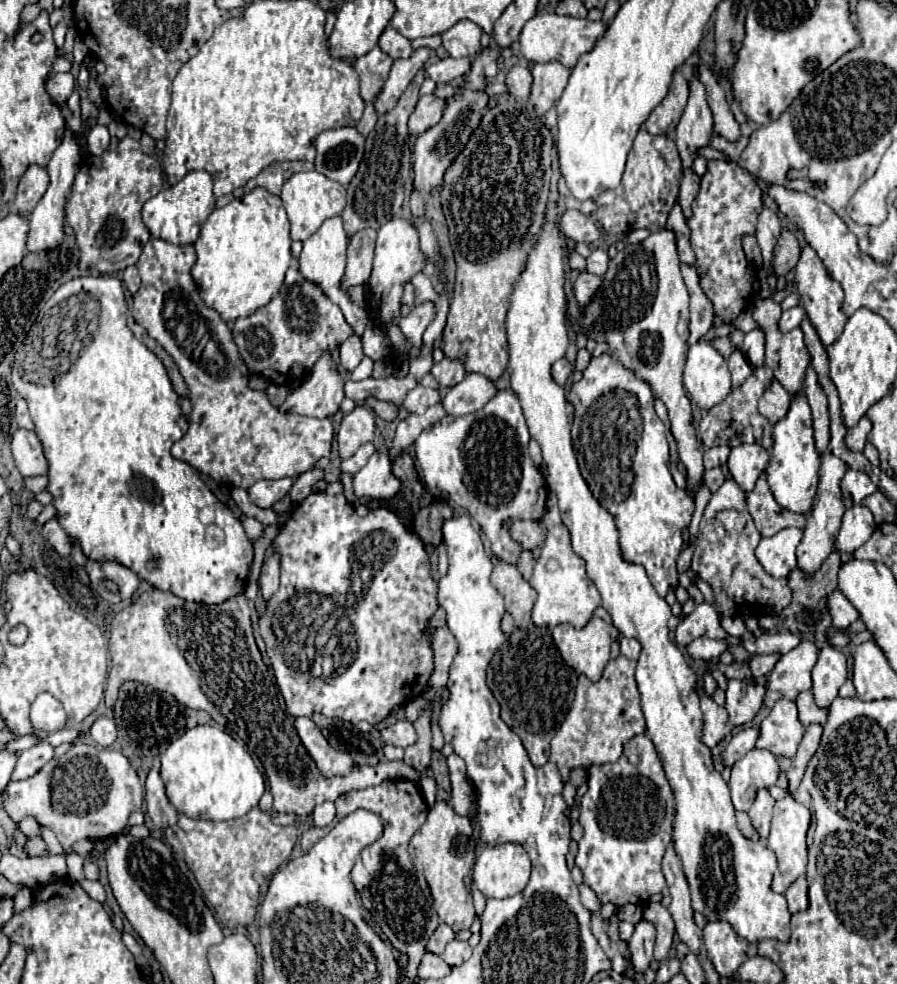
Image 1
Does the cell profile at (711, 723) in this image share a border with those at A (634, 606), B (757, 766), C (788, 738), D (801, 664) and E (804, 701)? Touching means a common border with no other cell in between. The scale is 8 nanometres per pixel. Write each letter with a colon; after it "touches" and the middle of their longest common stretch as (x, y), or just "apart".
A: touches (702, 724)
B: apart
C: apart
D: apart
E: apart

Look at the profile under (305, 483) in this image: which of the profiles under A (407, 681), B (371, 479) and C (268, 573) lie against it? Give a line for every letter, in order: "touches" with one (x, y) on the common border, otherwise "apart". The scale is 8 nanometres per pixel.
A: touches (303, 499)
B: apart
C: apart

